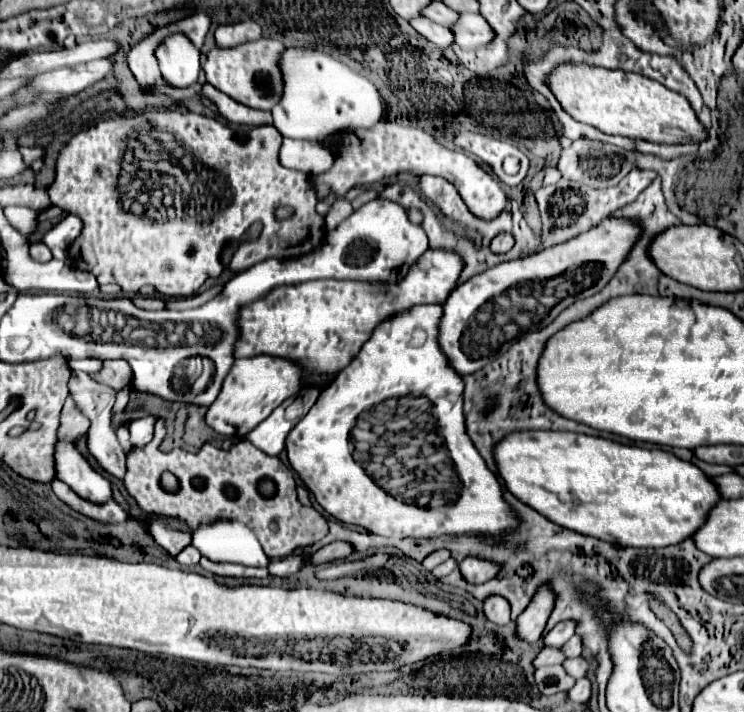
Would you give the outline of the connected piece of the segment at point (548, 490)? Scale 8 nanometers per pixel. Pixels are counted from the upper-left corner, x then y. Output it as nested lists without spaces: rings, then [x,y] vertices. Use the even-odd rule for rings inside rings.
[[[513,432],[495,446],[495,460],[509,492],[533,510],[565,526],[593,538],[601,538],[615,546],[663,548],[683,542],[703,526],[711,508],[721,502],[721,494],[711,478],[691,462],[677,458],[665,450],[647,450],[639,446],[619,444],[599,436],[575,432]]]

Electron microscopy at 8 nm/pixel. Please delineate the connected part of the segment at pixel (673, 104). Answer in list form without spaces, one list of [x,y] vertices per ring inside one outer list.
[[[585,64],[559,66],[547,78],[547,84],[567,114],[583,124],[599,128],[605,134],[617,134],[655,144],[701,144],[707,140],[707,128],[701,124],[695,110],[691,110],[687,98],[641,74],[605,70]]]

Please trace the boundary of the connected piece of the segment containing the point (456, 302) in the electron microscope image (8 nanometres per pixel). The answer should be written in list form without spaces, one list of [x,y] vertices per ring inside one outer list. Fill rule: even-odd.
[[[605,218],[603,222],[593,226],[591,230],[587,230],[587,232],[583,232],[583,234],[579,234],[579,236],[575,236],[575,238],[563,242],[563,244],[545,248],[543,252],[521,258],[521,260],[501,262],[499,266],[493,266],[493,268],[469,278],[467,282],[459,284],[449,294],[447,302],[443,304],[443,318],[439,322],[439,346],[447,354],[447,360],[451,362],[451,366],[457,370],[459,376],[473,374],[473,372],[481,370],[483,366],[487,366],[487,362],[491,362],[499,354],[503,354],[509,348],[509,344],[513,342],[513,340],[499,342],[499,346],[495,346],[495,352],[493,352],[491,336],[487,336],[485,326],[481,326],[481,320],[477,320],[477,314],[479,314],[479,310],[485,302],[489,302],[495,296],[501,296],[511,286],[519,286],[519,282],[521,284],[525,284],[525,282],[545,282],[549,278],[571,272],[571,270],[575,270],[583,264],[589,264],[589,262],[601,264],[601,274],[599,274],[599,280],[591,288],[587,288],[579,294],[579,298],[593,296],[613,278],[613,274],[619,270],[619,266],[627,260],[631,246],[635,246],[635,242],[641,238],[641,234],[643,234],[643,226],[637,220]]]

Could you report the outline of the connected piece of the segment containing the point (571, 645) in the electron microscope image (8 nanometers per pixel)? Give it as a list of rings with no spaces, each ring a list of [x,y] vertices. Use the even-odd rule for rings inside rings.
[[[575,634],[565,646],[563,646],[563,652],[567,658],[573,658],[573,656],[579,656],[583,650],[583,638],[579,638],[579,634]]]

